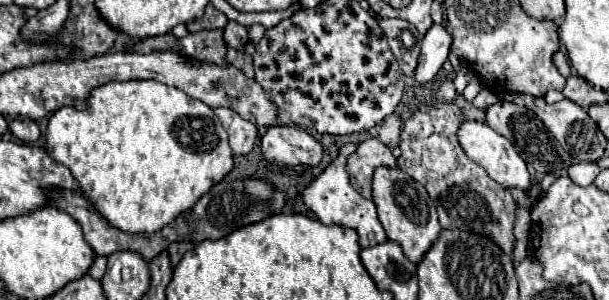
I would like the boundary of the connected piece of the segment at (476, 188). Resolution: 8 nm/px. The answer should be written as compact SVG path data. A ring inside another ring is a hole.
M441 103L413 113L401 129L401 157L397 159L397 167L425 185L429 197L437 205L439 223L443 229L459 227L489 235L503 251L513 253L515 201L505 187L489 179L485 169L463 153L457 141L461 121L463 113L453 103Z

